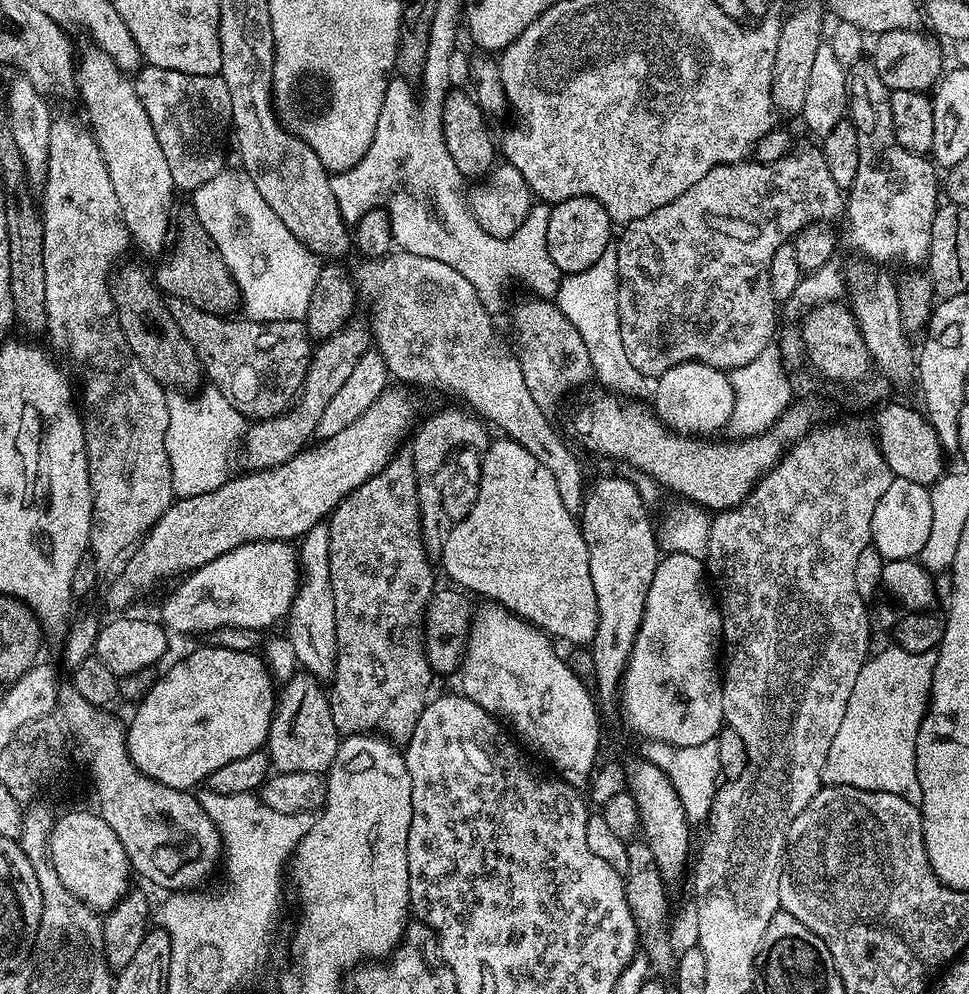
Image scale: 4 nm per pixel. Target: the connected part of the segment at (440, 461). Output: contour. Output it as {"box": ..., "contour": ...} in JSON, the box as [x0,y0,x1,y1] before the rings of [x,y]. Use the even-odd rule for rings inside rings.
{"box":[410,408,490,512],"contour":[[[444,408],[441,412],[433,414],[429,420],[421,419],[418,427],[415,429],[416,438],[410,445],[412,453],[412,461],[414,462],[414,470],[416,476],[416,489],[418,490],[419,512],[424,511],[424,492],[428,492],[428,496],[436,496],[436,504],[443,504],[448,495],[453,497],[474,496],[480,485],[480,469],[473,466],[465,470],[462,480],[459,483],[452,482],[450,484],[442,482],[442,468],[452,450],[456,446],[470,446],[474,450],[481,451],[485,449],[490,442],[489,429],[486,427],[485,421],[479,415],[473,414],[471,411],[460,408]]]}

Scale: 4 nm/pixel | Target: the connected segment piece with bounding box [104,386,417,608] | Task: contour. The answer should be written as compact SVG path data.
M395 386L385 388L382 395L370 406L370 410L354 418L354 422L350 422L346 430L338 430L338 434L334 434L328 440L313 443L294 458L287 460L285 464L261 472L245 471L240 474L244 476L233 475L225 480L222 486L218 486L218 490L177 499L123 561L119 569L120 576L113 578L112 585L104 596L105 602L112 608L124 608L127 604L135 602L139 592L154 587L159 580L164 580L167 576L179 577L181 574L194 572L203 564L214 562L214 558L255 540L299 541L314 525L327 521L341 500L391 462L392 457L403 445L400 443L403 442L408 427L410 427L409 432L413 427L417 419L416 400L407 392L409 391L407 387L396 387L400 388Z

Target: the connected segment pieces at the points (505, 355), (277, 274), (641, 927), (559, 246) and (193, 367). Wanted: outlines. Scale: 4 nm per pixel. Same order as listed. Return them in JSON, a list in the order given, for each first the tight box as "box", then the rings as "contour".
[{"box":[354,250,586,514],"contour":[[[399,250],[375,262],[364,262],[354,272],[354,283],[363,299],[365,296],[372,300],[370,327],[374,348],[382,354],[389,373],[395,379],[396,376],[400,379],[397,381],[410,386],[425,384],[428,388],[449,388],[450,391],[457,392],[465,400],[463,403],[473,404],[468,406],[475,409],[489,425],[497,424],[507,439],[516,440],[523,448],[530,450],[530,454],[534,454],[534,458],[538,458],[538,462],[542,462],[542,466],[550,470],[550,478],[554,478],[554,486],[558,486],[558,494],[561,495],[566,510],[573,514],[579,513],[584,507],[586,495],[580,462],[559,434],[548,425],[548,420],[544,417],[545,409],[534,398],[534,394],[530,394],[522,378],[519,360],[513,349],[509,345],[507,348],[500,341],[500,336],[492,325],[493,313],[480,301],[474,286],[470,286],[470,282],[466,282],[466,278],[462,278],[462,274],[454,270],[454,266],[446,266],[446,262]]]},{"box":[190,170,321,320],"contour":[[[225,170],[219,172],[210,182],[198,186],[191,193],[190,207],[196,211],[198,222],[210,234],[210,238],[218,246],[220,256],[226,262],[230,274],[240,291],[239,303],[243,315],[249,320],[304,320],[310,310],[310,294],[314,294],[314,282],[318,282],[321,261],[306,245],[300,243],[277,216],[263,214],[252,216],[252,200],[254,189],[239,171]]]},{"box":[622,838,677,978],"contour":[[[636,838],[628,844],[626,850],[626,870],[622,873],[624,878],[624,893],[626,894],[626,902],[630,906],[630,914],[636,923],[636,930],[642,943],[642,954],[648,960],[649,969],[657,977],[668,978],[676,971],[677,949],[672,949],[672,940],[668,937],[668,928],[664,922],[668,916],[668,906],[666,900],[668,892],[664,889],[665,873],[661,872],[658,862],[654,858],[654,854],[650,850],[650,846],[643,839]]]},{"box":[546,196,614,274],"contour":[[[575,196],[551,205],[550,226],[546,230],[546,242],[550,250],[550,258],[554,258],[554,266],[558,266],[561,274],[581,272],[607,250],[614,240],[614,225],[606,210],[597,200],[589,196]]]},{"box":[108,263,203,392],"contour":[[[121,263],[108,277],[116,317],[131,352],[138,358],[147,373],[165,388],[188,392],[203,381],[203,369],[191,342],[174,322],[167,301],[155,281],[140,268]]]}]

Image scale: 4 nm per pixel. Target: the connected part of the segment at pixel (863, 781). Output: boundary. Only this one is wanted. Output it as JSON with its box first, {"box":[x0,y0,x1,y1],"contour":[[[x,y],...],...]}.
{"box":[823,646,936,806],"contour":[[[895,646],[887,647],[864,661],[858,682],[850,690],[842,726],[838,726],[838,734],[830,742],[830,754],[826,754],[823,783],[898,794],[918,806],[922,786],[918,786],[916,773],[916,743],[932,694],[936,652],[910,654]]]}

